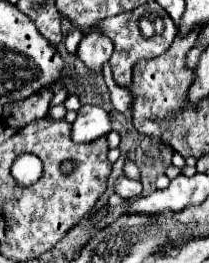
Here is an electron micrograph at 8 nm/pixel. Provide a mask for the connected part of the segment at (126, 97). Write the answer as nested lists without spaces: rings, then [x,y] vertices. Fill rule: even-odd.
[[[104,65],[102,75],[104,75],[104,81],[106,81],[108,89],[110,89],[110,99],[112,99],[114,109],[116,109],[118,113],[130,115],[130,111],[132,111],[132,103],[134,103],[134,95],[132,95],[128,89],[122,89],[122,87],[118,87],[118,85],[114,83],[114,79],[112,79],[112,71],[110,71],[108,65]]]

